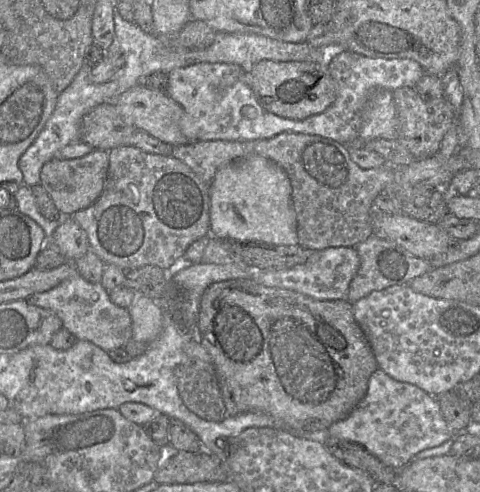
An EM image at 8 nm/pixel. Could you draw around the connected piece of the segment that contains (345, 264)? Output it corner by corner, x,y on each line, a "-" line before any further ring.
331,247
313,251
308,260
286,270
263,270
250,278
267,287
292,290
317,300
347,300
350,283
360,266
355,247

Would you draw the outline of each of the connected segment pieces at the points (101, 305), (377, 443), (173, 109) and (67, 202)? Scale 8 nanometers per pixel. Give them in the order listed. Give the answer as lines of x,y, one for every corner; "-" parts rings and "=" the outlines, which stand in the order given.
79,274
48,291
29,296
26,301
54,311
61,319
62,327
78,340
91,342
106,352
124,348
132,338
132,319
129,311
112,303
108,291
101,283
91,283
=
380,368
371,375
365,397
344,419
327,429
330,436
363,446
387,466
400,470
419,452
436,447
457,434
447,424
437,397
419,387
400,382
=
137,85
122,93
112,103
126,123
136,129
172,146
192,143
183,135
179,127
179,121
184,114
183,108
166,92
=
93,149
84,157
75,159
53,158
46,162
40,172
40,185
46,190
56,208
64,216
92,205
101,195
109,166
108,151

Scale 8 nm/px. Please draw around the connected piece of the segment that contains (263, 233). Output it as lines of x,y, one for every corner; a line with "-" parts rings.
250,155
219,168
210,183
210,234
243,243
299,245
292,188
287,173
276,163

